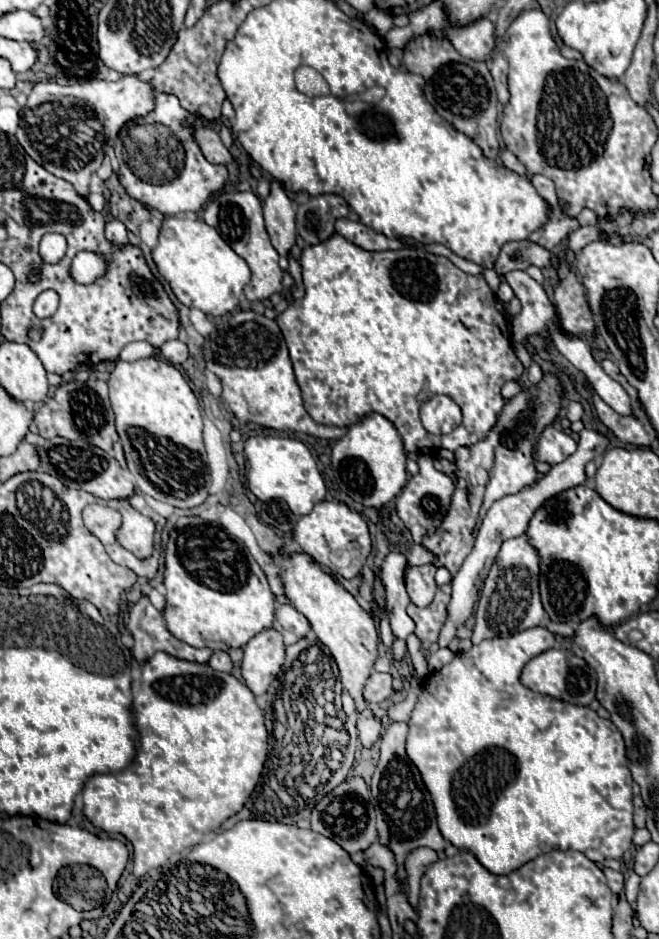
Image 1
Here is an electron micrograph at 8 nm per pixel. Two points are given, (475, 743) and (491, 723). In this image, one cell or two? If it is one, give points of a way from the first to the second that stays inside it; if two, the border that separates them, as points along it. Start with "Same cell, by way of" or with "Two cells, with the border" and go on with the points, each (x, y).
Same cell, by way of (484, 733)

